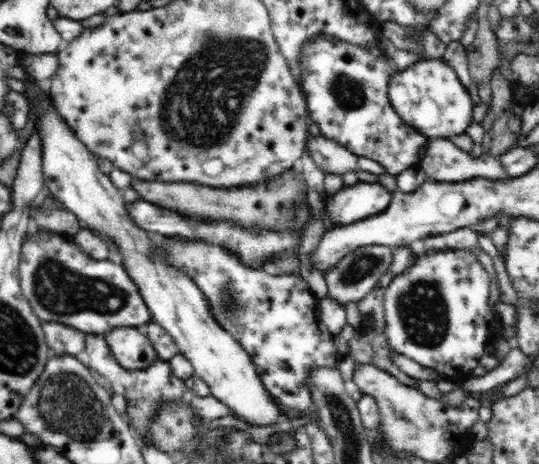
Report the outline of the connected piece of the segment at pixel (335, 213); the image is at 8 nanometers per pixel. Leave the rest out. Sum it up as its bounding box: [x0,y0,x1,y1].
[323,182,392,229]

